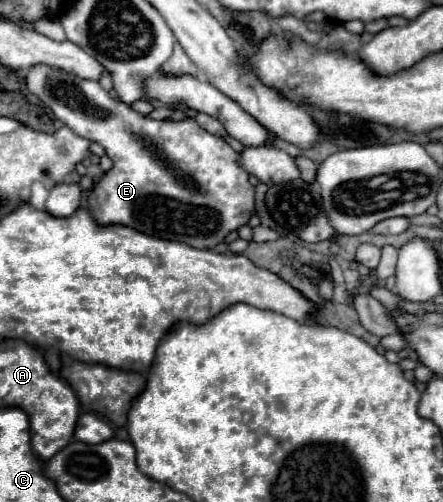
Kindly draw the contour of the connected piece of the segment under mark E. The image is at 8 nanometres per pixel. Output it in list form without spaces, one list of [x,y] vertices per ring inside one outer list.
[[[46,64],[28,68],[26,88],[36,94],[62,124],[70,126],[72,132],[102,144],[114,162],[96,182],[88,198],[88,208],[92,216],[96,214],[98,224],[124,224],[156,238],[184,242],[194,248],[210,248],[222,242],[228,232],[246,224],[254,214],[254,186],[248,182],[248,172],[238,164],[238,152],[222,138],[200,128],[192,118],[182,122],[148,120],[124,102],[110,98],[98,82],[80,80],[70,72],[60,72],[60,68],[48,68]]]

